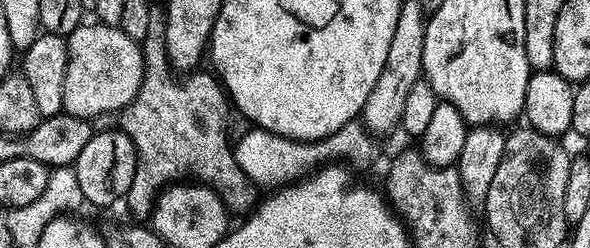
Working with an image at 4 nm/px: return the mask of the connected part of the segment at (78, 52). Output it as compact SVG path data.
M99 21L81 22L66 37L68 41L68 64L66 85L62 85L63 114L79 119L95 121L99 115L111 111L123 112L130 106L144 80L144 52L135 39L126 37L118 27L108 27Z

